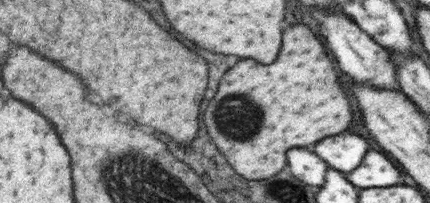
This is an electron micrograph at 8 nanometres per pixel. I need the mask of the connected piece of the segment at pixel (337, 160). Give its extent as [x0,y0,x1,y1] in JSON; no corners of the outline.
[313,133,369,173]

